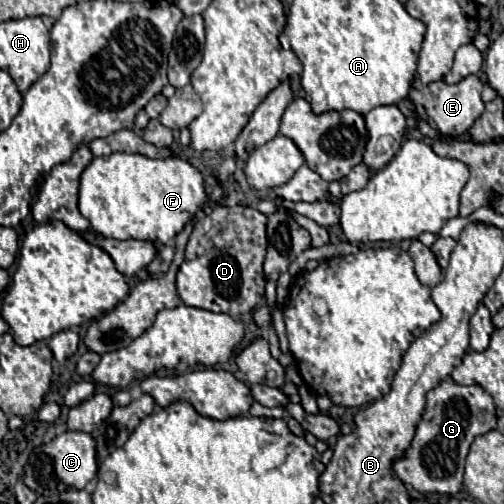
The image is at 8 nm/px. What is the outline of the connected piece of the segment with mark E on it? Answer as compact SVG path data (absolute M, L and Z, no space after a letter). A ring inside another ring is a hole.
M468 75L456 85L448 85L444 81L434 81L430 85L424 85L420 91L410 91L410 101L416 107L416 113L420 119L424 119L430 127L440 131L442 135L462 135L466 133L472 123L482 115L484 103L480 99L480 93L484 89L484 83L478 75Z

